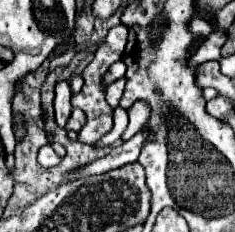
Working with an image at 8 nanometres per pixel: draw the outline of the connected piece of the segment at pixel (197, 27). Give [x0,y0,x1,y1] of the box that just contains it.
[188,18,212,36]

